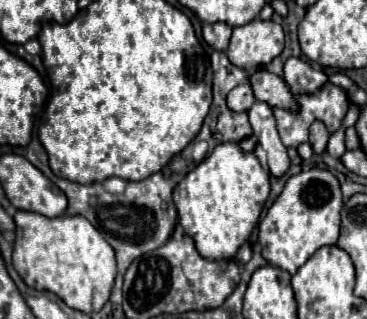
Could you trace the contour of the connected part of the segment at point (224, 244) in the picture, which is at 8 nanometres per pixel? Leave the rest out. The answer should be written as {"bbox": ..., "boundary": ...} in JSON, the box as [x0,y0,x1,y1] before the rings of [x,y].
{"bbox":[174,143,270,259],"boundary":[[[220,143],[214,151],[194,169],[190,171],[174,189],[174,205],[178,209],[178,221],[186,235],[194,239],[196,249],[204,259],[232,259],[238,249],[250,239],[252,229],[256,227],[262,207],[270,193],[270,175],[260,165],[254,153],[242,151],[236,143]]]}

